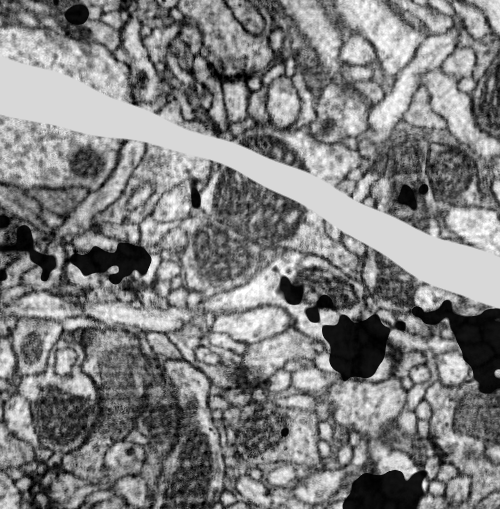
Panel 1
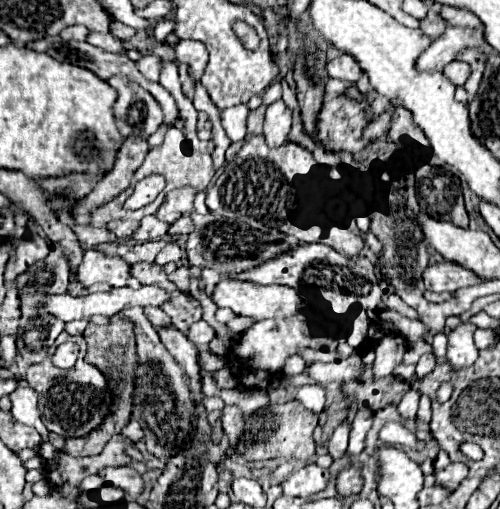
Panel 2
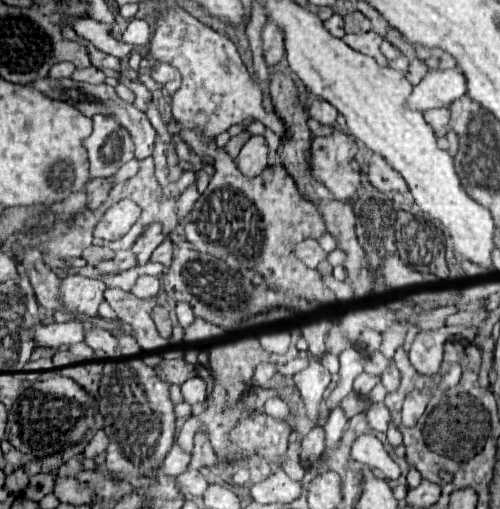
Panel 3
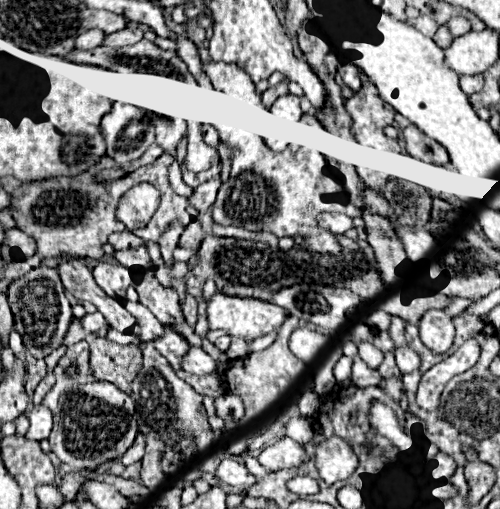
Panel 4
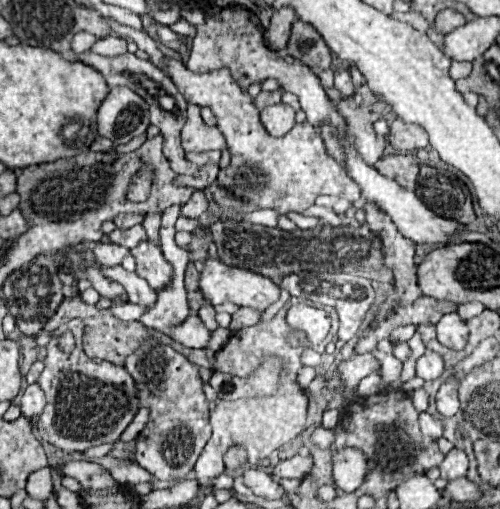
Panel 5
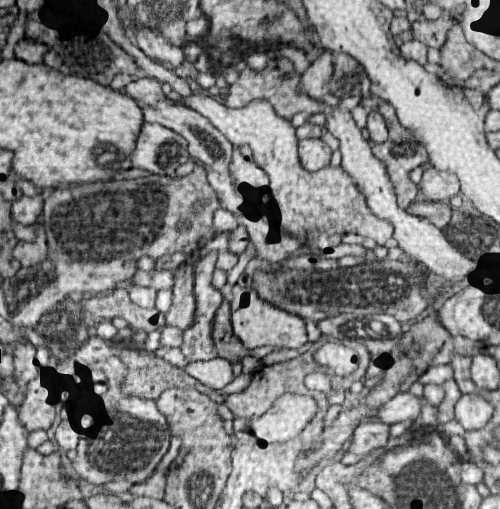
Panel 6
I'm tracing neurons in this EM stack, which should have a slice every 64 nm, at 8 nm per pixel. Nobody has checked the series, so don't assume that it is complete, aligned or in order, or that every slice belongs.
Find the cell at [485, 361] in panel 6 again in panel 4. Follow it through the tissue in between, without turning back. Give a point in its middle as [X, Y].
[437, 330]

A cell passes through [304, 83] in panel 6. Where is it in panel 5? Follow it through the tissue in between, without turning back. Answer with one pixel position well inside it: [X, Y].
[278, 34]

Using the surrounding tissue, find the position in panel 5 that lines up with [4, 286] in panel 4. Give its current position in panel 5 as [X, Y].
[1, 271]

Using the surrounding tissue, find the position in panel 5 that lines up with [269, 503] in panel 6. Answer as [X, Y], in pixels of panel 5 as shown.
[255, 463]

